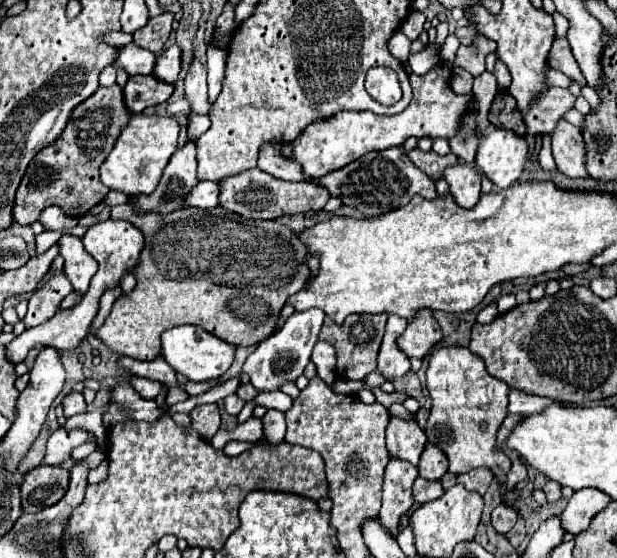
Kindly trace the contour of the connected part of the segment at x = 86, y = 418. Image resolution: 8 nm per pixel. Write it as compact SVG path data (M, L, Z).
M104 407L92 411L92 413L82 413L82 415L74 415L66 421L64 429L84 429L84 431L92 431L96 435L96 443L100 449L104 449L106 443L106 429L102 425L102 413Z

